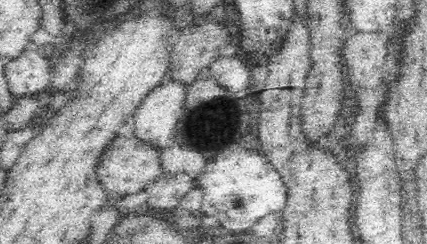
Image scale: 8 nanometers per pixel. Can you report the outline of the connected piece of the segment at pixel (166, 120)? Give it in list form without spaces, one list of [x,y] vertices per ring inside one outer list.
[[[171,78],[166,84],[154,88],[134,113],[134,132],[159,148],[176,143],[176,126],[183,117],[190,84]]]

